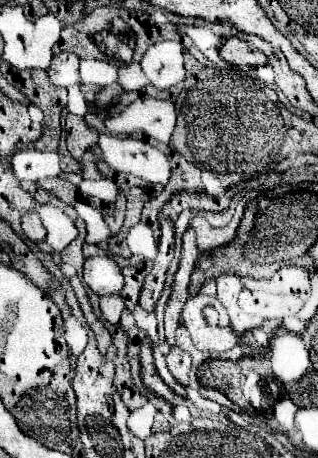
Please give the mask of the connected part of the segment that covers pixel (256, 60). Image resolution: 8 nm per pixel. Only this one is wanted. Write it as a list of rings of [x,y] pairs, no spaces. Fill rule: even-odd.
[[[227,38],[221,48],[219,54],[225,62],[233,64],[233,66],[259,66],[267,62],[267,56],[261,54],[259,50],[251,48],[247,42],[237,40],[237,38]]]

